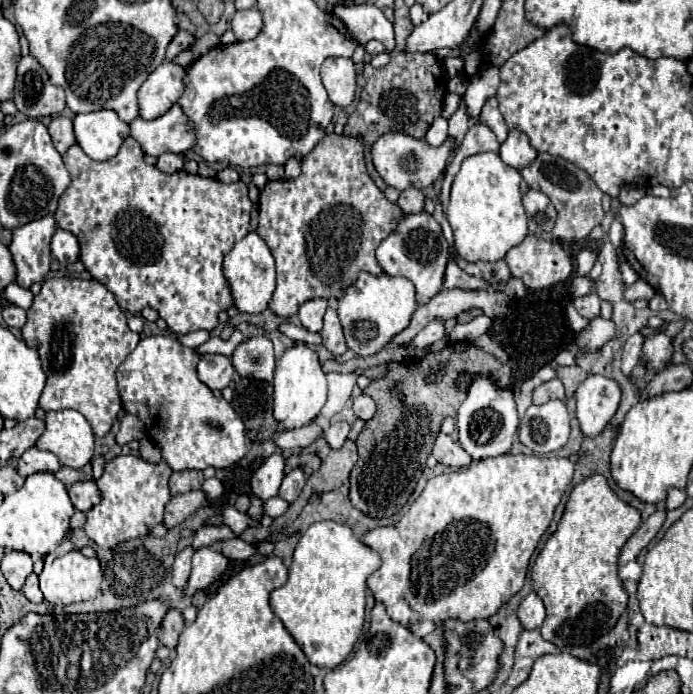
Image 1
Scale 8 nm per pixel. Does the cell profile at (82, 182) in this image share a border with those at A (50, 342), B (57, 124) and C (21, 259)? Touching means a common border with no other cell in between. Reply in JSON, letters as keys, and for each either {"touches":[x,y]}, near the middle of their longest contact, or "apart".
{"A":{"touches":[110,292]},"B":{"touches":[68,148]},"C":{"touches":[55,221]}}

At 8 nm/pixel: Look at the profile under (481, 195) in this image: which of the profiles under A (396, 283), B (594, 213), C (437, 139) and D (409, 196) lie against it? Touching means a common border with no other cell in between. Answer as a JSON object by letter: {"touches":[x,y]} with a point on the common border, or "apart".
{"A":"apart","B":{"touches":[524,179]},"C":"apart","D":"apart"}

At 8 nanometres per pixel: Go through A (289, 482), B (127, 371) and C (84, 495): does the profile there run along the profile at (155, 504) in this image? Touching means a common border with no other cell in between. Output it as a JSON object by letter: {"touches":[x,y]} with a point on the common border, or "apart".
{"A":"apart","B":{"touches":[168,465]},"C":{"touches":[99,496]}}

